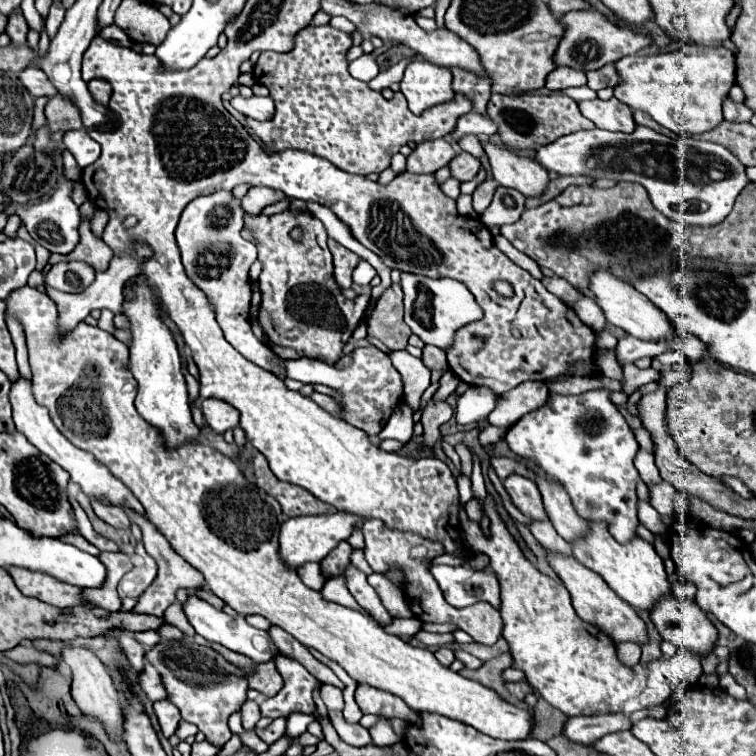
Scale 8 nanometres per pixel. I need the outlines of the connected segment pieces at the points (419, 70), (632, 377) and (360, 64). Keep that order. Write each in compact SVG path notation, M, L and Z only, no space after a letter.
M421 59L407 65L399 89L405 95L409 109L415 115L421 115L425 109L453 99L455 93L451 89L451 79L453 75L449 69Z
M625 363L621 365L623 369L623 393L629 397L631 393L635 393L641 385L651 383L651 381L659 381L661 379L661 371L655 371L653 367L649 369L637 369L633 363Z
M361 55L349 63L349 73L359 81L371 81L381 71L375 55Z

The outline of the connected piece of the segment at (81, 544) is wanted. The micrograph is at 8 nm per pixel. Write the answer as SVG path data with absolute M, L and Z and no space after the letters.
M80 533L64 535L60 538L60 540L66 543L70 543L82 551L85 551L96 557L98 557L100 554L100 551L94 545L89 543Z

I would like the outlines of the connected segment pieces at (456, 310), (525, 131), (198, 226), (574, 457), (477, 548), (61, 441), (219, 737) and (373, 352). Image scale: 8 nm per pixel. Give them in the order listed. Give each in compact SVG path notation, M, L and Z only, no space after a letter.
M401 273L401 287L405 293L405 323L425 343L447 351L453 345L455 333L467 323L483 317L481 307L475 303L471 291L453 279L425 279L417 275Z
M561 93L553 95L521 95L521 97L505 97L505 95L491 95L487 105L487 115L499 125L499 137L507 147L513 149L539 149L547 143L553 143L555 139L583 131L593 129L593 123L589 123L577 103Z
M215 191L211 195L203 195L193 199L177 225L177 243L181 249L181 259L187 277L209 297L215 305L216 319L223 329L225 339L235 345L235 349L249 359L251 363L261 365L261 369L273 373L279 379L285 379L281 363L273 359L273 351L253 335L249 323L249 307L251 307L251 279L249 267L257 259L257 247L241 237L245 211L239 199L233 197L231 191Z
M609 391L553 395L539 411L521 417L505 441L515 455L533 459L547 477L563 483L581 517L607 519L617 541L629 541L637 535L635 485L639 475L633 467L633 455L639 445L623 415L609 401Z
M487 497L485 513L491 519L493 537L489 540L485 539L483 535L479 535L479 525L478 527L472 527L473 522L467 520L465 521L467 529L463 527L463 523L460 523L463 535L462 541L464 546L473 551L473 553L485 553L491 559L491 569L501 579L501 617L503 617L503 623L505 623L503 637L507 639L507 643L511 647L513 667L521 669L525 673L529 685L533 685L547 703L551 703L553 707L561 709L567 717L597 715L597 713L619 713L627 699L631 699L631 697L641 693L643 687L641 687L639 677L633 673L631 667L623 665L617 659L617 647L613 645L613 641L607 635L603 635L597 627L595 627L595 633L593 633L593 627L577 617L565 587L559 581L539 573L523 557L519 545L509 535L507 527L503 525L501 517L497 515L491 497Z
M19 379L17 383L11 385L11 405L13 405L13 419L15 419L15 425L17 425L17 431L21 431L41 453L49 455L55 463L59 463L71 475L71 481L77 483L87 497L95 497L95 499L99 499L107 505L115 505L115 507L121 507L121 509L131 509L137 515L147 517L143 505L137 503L135 495L119 479L115 479L109 469L105 469L91 453L81 451L79 447L75 447L71 441L67 441L61 435L61 431L53 425L53 421L49 417L49 411L33 399L29 381Z
M193 639L183 641L161 641L157 647L147 651L145 657L155 669L161 671L167 699L173 701L181 717L189 723L195 723L201 733L205 733L207 741L223 745L229 741L231 731L227 725L229 715L237 713L247 699L247 671L239 669L237 665L225 661L217 651L209 645L197 645Z
M359 347L351 353L353 361L349 367L337 369L335 365L323 365L321 361L315 359L299 359L299 361L281 361L287 369L287 377L297 379L301 383L323 383L331 389L335 389L339 395L331 395L339 407L341 407L341 419L357 429L363 429L369 437L377 435L391 411L401 405L403 401L403 381L401 375L395 371L391 365L391 359L381 353L375 347Z

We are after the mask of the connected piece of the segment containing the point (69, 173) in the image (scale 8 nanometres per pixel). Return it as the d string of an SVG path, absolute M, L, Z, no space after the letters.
M67 150L63 151L63 165L66 180L79 181L81 179L82 170Z

